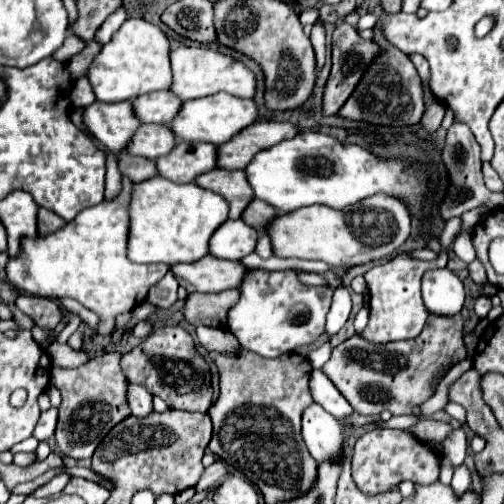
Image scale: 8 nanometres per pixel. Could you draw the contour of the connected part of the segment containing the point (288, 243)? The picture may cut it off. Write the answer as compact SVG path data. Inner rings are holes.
M377 194L345 210L333 210L321 204L305 206L289 214L281 214L269 224L269 238L275 256L321 260L335 268L357 268L373 260L381 260L399 250L411 234L411 218L407 206L395 198Z

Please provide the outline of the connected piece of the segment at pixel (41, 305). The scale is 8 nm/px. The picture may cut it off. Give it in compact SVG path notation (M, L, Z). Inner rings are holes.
M21 294L17 298L17 308L21 312L25 312L29 318L33 318L35 324L43 326L43 328L55 328L63 316L63 308L59 306L59 302L51 300L51 298L39 298L39 296L31 296L31 294Z

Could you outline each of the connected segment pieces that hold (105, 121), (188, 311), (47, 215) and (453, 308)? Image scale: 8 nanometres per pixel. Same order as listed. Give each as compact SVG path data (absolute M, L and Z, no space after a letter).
M95 101L85 108L83 122L89 132L99 140L99 144L113 154L125 152L137 128L141 126L141 120L133 116L131 102L101 104Z
M225 290L217 294L189 294L183 308L187 322L199 322L203 326L225 328L227 312L237 304L239 290Z
M45 208L39 210L39 234L41 234L41 236L49 236L51 232L61 230L65 224L67 224L67 222L65 222L61 216L57 216L55 212L49 212L49 210L45 210Z
M437 268L423 276L423 302L431 314L451 316L461 312L465 300L463 282L449 270Z

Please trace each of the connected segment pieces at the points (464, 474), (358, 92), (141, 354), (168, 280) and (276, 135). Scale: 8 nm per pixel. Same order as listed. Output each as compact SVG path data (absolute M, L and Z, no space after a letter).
M461 464L461 466L455 468L451 486L453 486L453 490L455 490L457 496L461 496L461 494L471 486L471 470L469 470L465 464Z
M377 26L373 40L377 40L385 52L369 66L367 74L363 76L363 80L359 82L359 86L345 102L339 114L351 120L365 120L371 124L385 124L385 126L417 124L423 116L423 88L413 62L409 60L407 54L387 44L381 32L377 30Z
M161 328L155 330L145 342L135 350L123 354L121 368L131 384L141 384L153 396L159 396L175 410L187 412L207 412L213 402L211 374L203 356L195 350L193 336L183 328Z
M171 270L155 286L151 286L147 300L157 308L171 308L177 302L177 280Z
M261 120L243 132L239 132L233 140L219 146L219 168L225 170L243 170L253 156L273 144L279 144L287 138L299 134L299 128L291 122L267 122Z

